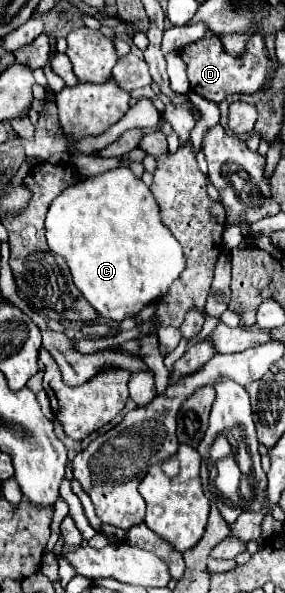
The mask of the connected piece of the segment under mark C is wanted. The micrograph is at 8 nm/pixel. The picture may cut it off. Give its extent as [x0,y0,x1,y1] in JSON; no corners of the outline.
[46,167,186,321]

